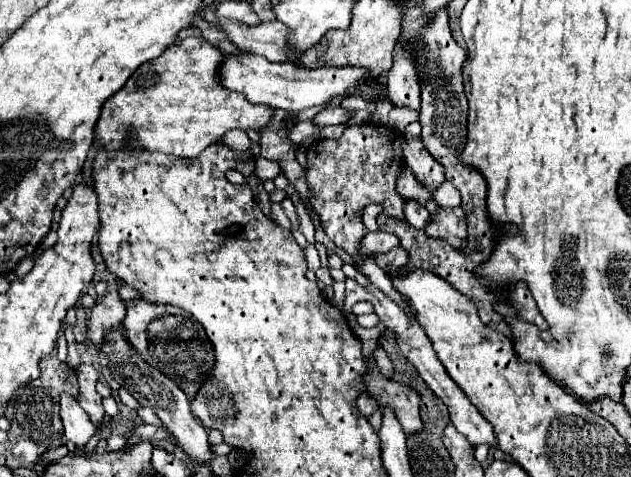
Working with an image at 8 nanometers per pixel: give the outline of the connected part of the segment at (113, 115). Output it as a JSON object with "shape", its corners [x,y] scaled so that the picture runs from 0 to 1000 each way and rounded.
{"shape":[[[320,78],[276,86],[254,119],[222,136],[203,174],[165,216],[146,304],[171,317],[206,308],[279,329],[314,329],[365,270],[412,275],[428,254],[434,229],[399,220],[387,199],[358,191],[345,166],[352,124],[355,111]]]}

